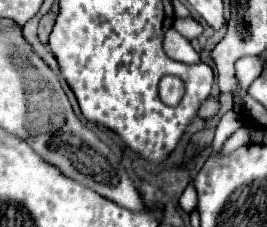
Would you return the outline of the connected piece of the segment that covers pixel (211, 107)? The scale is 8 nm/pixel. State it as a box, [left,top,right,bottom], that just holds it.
[197,96,219,120]

